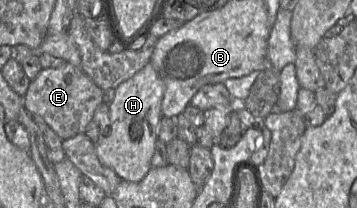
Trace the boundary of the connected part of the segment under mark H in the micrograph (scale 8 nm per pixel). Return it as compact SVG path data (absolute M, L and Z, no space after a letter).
M150 63L113 91L113 100L109 105L110 132L94 147L100 163L111 168L123 180L139 182L151 168L163 117L161 104L164 92L164 82Z

